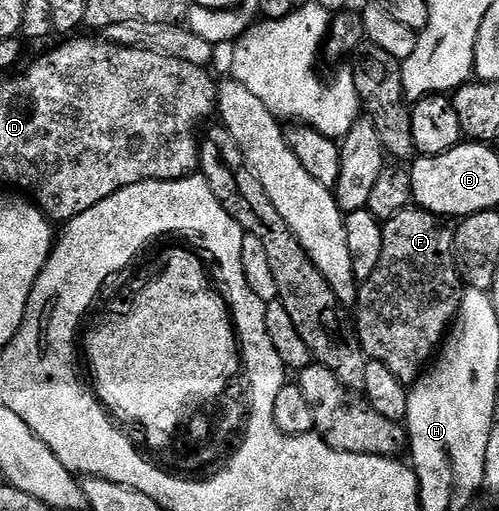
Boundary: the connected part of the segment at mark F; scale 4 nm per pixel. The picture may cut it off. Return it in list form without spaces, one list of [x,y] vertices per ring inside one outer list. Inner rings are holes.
[[[419,208],[398,212],[398,216],[383,223],[383,228],[382,256],[378,260],[378,268],[374,268],[374,276],[370,276],[370,280],[358,286],[354,325],[356,335],[360,337],[360,346],[369,359],[390,368],[399,382],[411,384],[433,361],[460,307],[462,283],[452,255],[456,232],[449,219]]]

